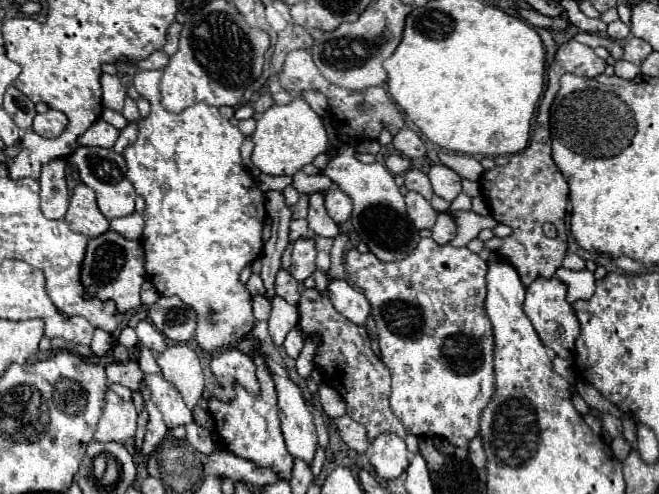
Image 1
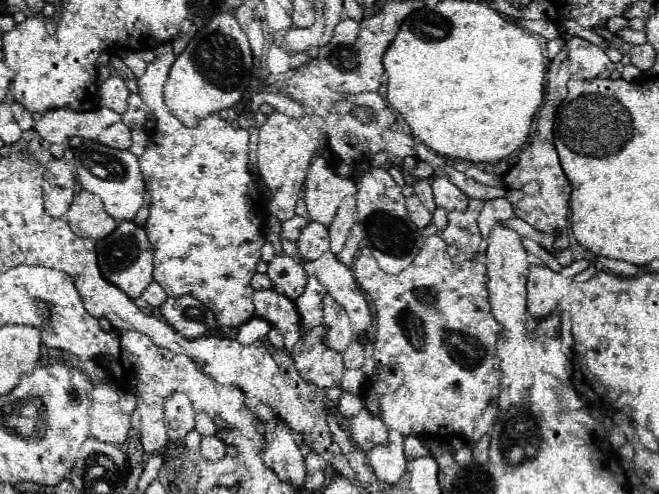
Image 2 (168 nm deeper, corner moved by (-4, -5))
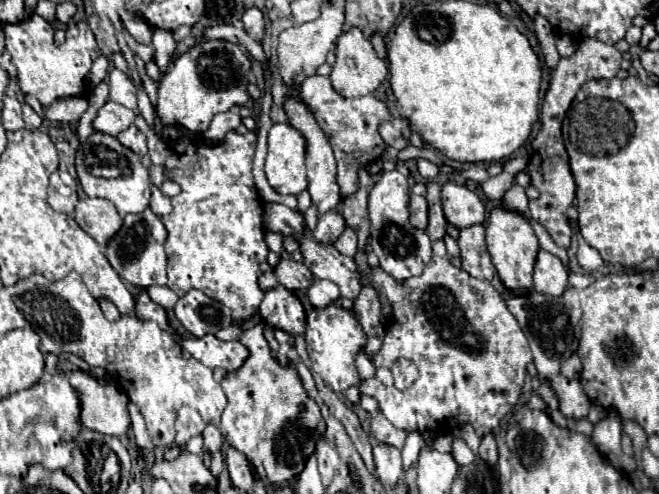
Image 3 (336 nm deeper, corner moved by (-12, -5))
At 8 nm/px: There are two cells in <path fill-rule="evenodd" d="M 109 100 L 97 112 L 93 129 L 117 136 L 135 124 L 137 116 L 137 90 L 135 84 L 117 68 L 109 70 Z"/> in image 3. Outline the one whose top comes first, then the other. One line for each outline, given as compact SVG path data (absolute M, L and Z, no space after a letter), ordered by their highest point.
M111 68L108 82L108 87L110 87L109 100L137 112L137 90L131 78L119 69Z
M108 100L98 110L97 117L93 121L93 129L97 132L117 136L135 124L136 116L137 112Z

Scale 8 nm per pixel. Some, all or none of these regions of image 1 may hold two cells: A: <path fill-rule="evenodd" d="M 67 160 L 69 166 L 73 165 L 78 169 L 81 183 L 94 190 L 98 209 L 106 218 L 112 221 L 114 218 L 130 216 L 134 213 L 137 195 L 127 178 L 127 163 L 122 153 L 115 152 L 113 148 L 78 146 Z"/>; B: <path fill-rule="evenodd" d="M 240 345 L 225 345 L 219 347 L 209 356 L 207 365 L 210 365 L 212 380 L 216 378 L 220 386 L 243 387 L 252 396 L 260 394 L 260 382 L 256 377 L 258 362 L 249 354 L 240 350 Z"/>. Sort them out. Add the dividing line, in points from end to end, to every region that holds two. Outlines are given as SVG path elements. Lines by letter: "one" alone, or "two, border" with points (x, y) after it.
A: one
B: one

